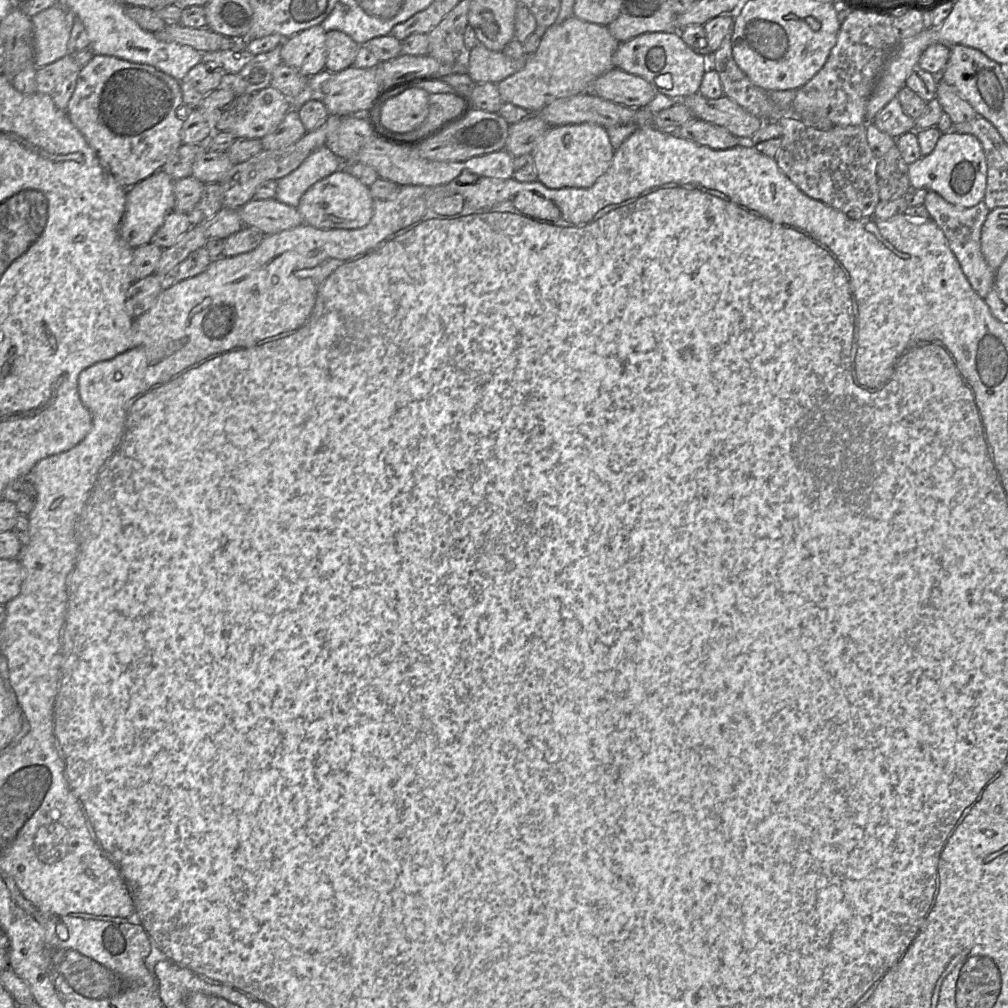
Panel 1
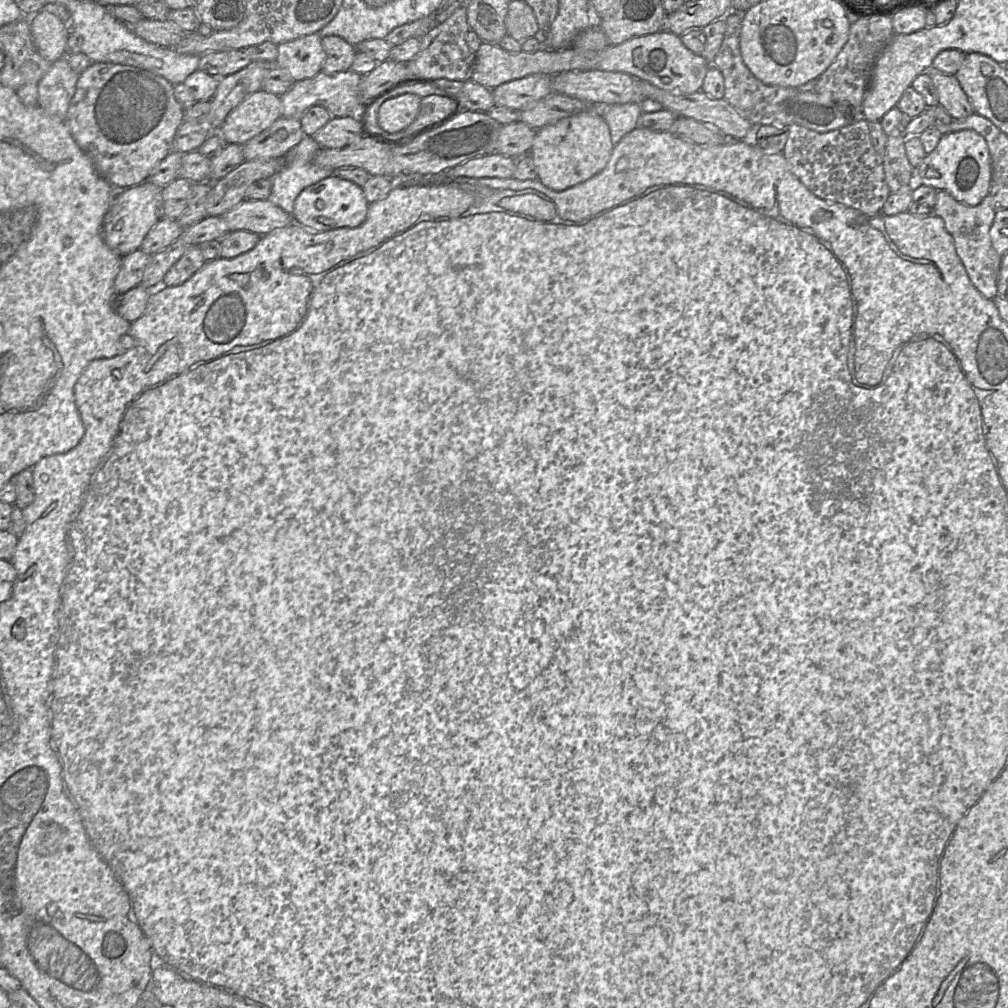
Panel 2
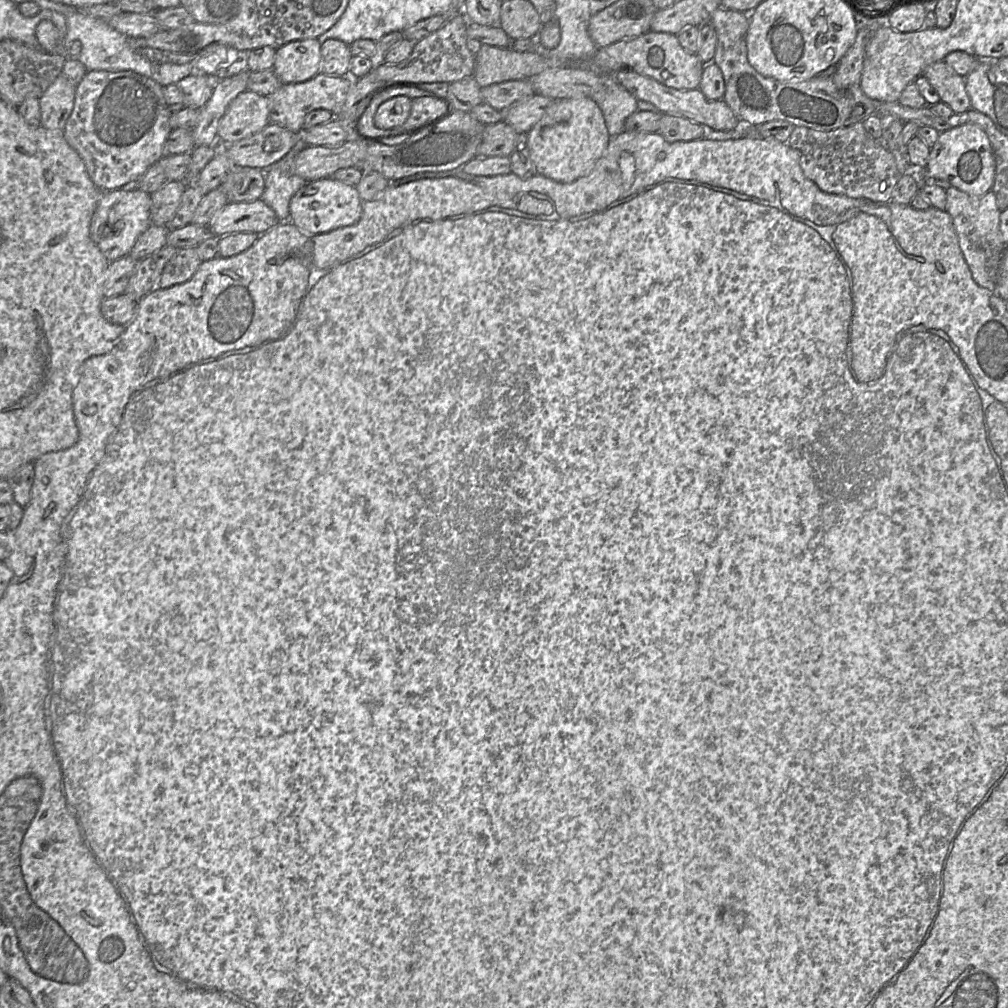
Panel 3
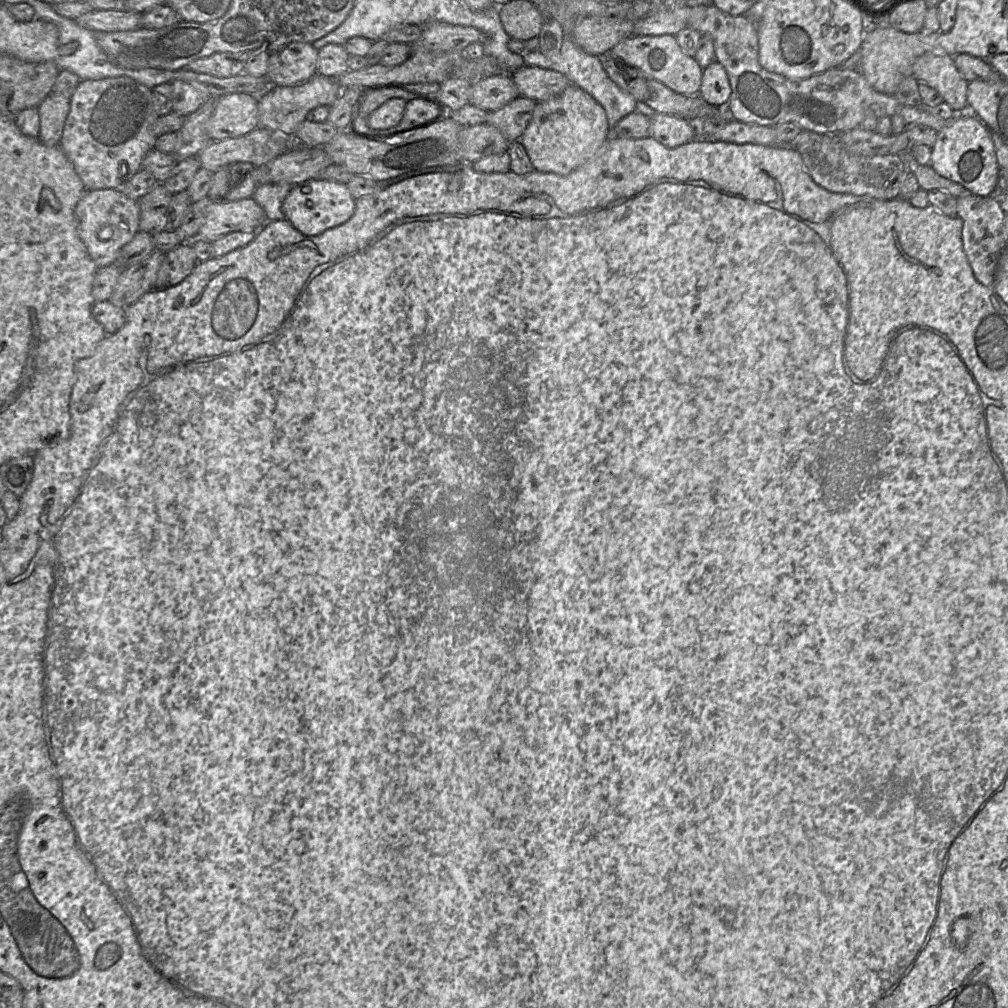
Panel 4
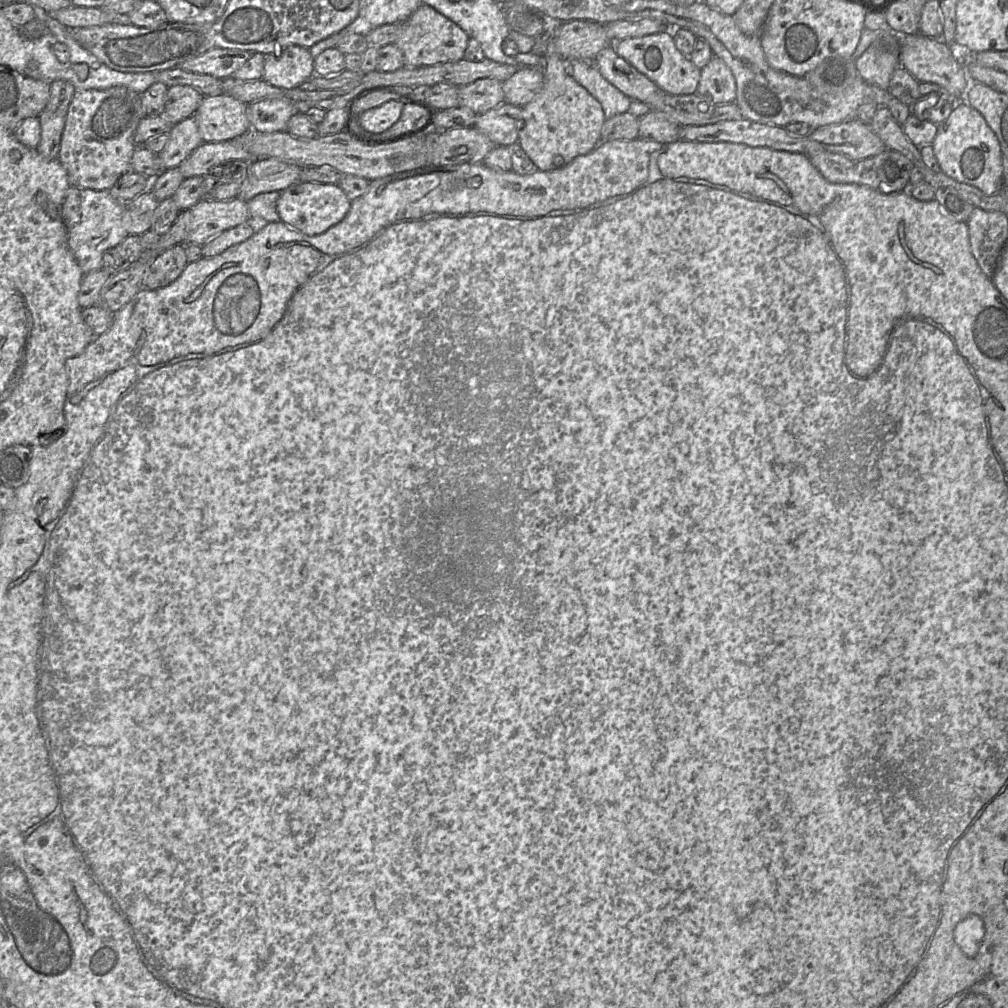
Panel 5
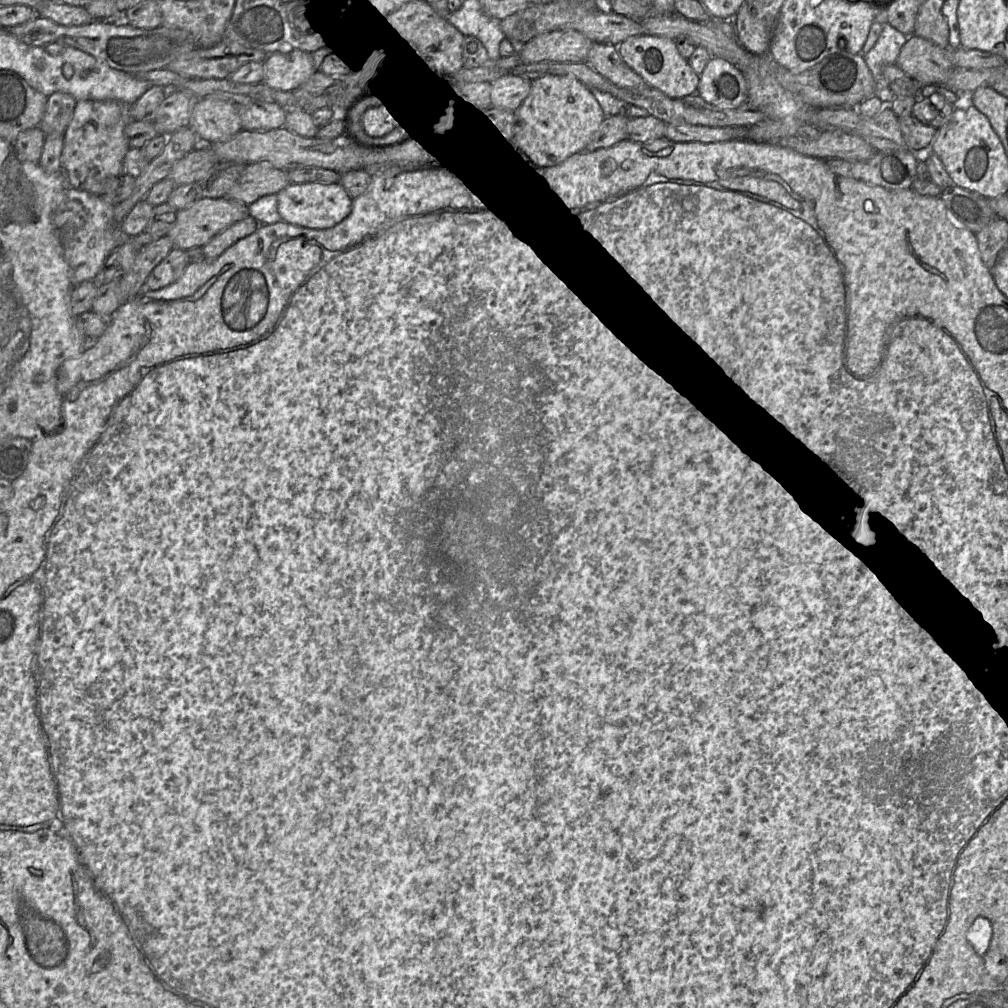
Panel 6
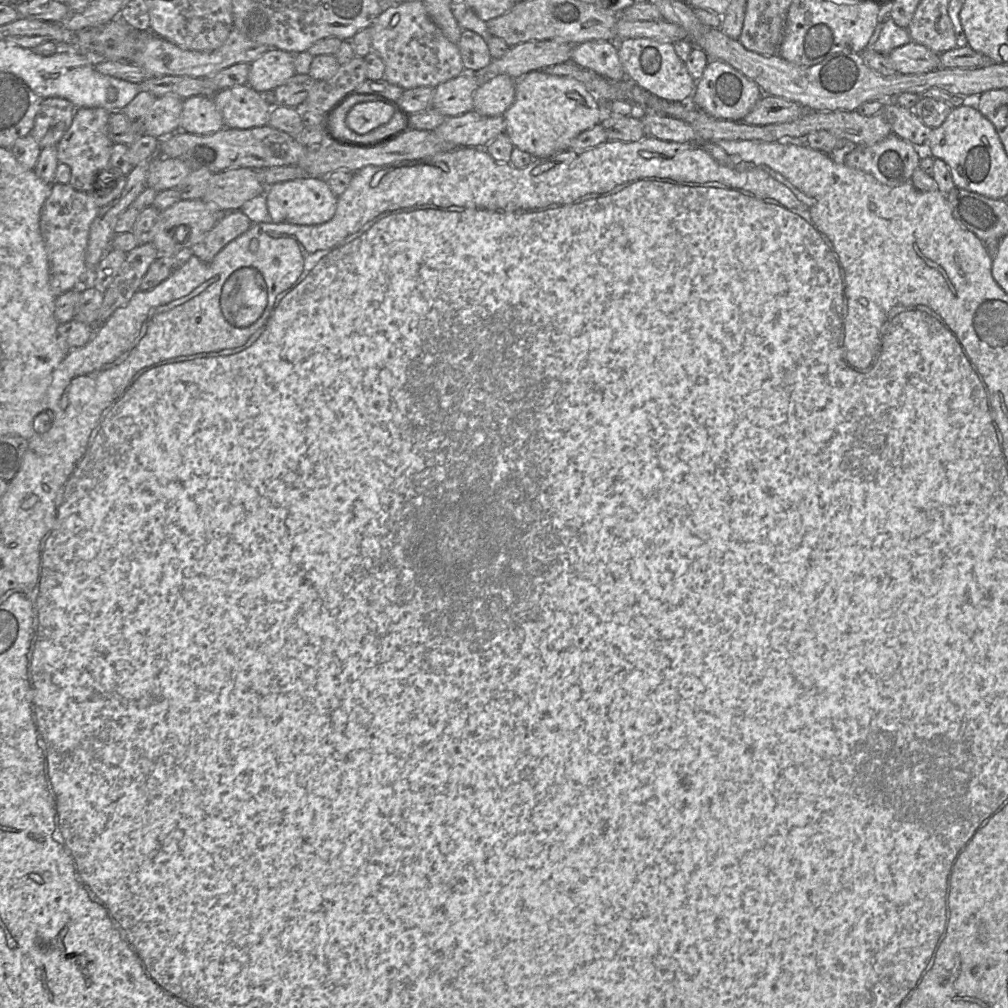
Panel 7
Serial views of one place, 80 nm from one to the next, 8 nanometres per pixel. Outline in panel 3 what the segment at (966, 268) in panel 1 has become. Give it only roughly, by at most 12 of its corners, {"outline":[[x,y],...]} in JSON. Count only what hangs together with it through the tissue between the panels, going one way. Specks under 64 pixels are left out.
{"outline":[[990,190],[945,191],[959,247],[979,286],[994,290],[1006,247]]}

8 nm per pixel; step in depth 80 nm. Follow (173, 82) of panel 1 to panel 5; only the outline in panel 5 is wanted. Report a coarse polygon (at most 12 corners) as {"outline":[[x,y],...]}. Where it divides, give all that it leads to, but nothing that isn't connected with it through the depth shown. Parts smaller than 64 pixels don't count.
{"outline":[[75,91],[58,153],[71,186],[131,171],[142,94]]}

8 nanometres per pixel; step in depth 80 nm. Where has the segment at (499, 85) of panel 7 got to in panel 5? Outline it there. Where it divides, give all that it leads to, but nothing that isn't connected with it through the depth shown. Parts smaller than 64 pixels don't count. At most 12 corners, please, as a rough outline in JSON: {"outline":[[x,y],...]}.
{"outline":[[520,67],[503,82],[504,103],[523,107],[542,90],[541,69]]}

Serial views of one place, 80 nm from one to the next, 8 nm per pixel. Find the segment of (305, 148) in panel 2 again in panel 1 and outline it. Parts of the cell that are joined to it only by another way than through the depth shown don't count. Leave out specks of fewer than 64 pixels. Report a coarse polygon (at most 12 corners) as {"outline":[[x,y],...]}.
{"outline":[[328,147],[316,149],[277,181],[275,199],[297,208],[311,186],[343,168]]}

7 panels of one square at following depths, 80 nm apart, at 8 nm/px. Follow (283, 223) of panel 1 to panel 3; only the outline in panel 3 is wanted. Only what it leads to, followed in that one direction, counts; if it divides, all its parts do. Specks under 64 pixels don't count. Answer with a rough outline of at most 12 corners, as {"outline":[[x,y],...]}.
{"outline":[[264,201],[228,202],[214,237],[261,235],[280,223]]}

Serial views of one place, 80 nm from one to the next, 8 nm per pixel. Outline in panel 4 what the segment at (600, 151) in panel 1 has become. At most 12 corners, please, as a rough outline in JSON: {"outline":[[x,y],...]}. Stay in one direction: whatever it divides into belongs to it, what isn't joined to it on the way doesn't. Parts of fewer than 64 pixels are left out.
{"outline":[[571,84],[537,102],[518,140],[534,170],[565,175],[610,137]]}

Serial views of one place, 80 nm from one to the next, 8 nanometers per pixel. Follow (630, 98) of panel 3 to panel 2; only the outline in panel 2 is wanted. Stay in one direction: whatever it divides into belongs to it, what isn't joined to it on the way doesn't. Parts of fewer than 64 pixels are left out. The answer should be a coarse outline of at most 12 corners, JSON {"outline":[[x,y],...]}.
{"outline":[[638,103],[603,106],[613,146],[637,128]]}

